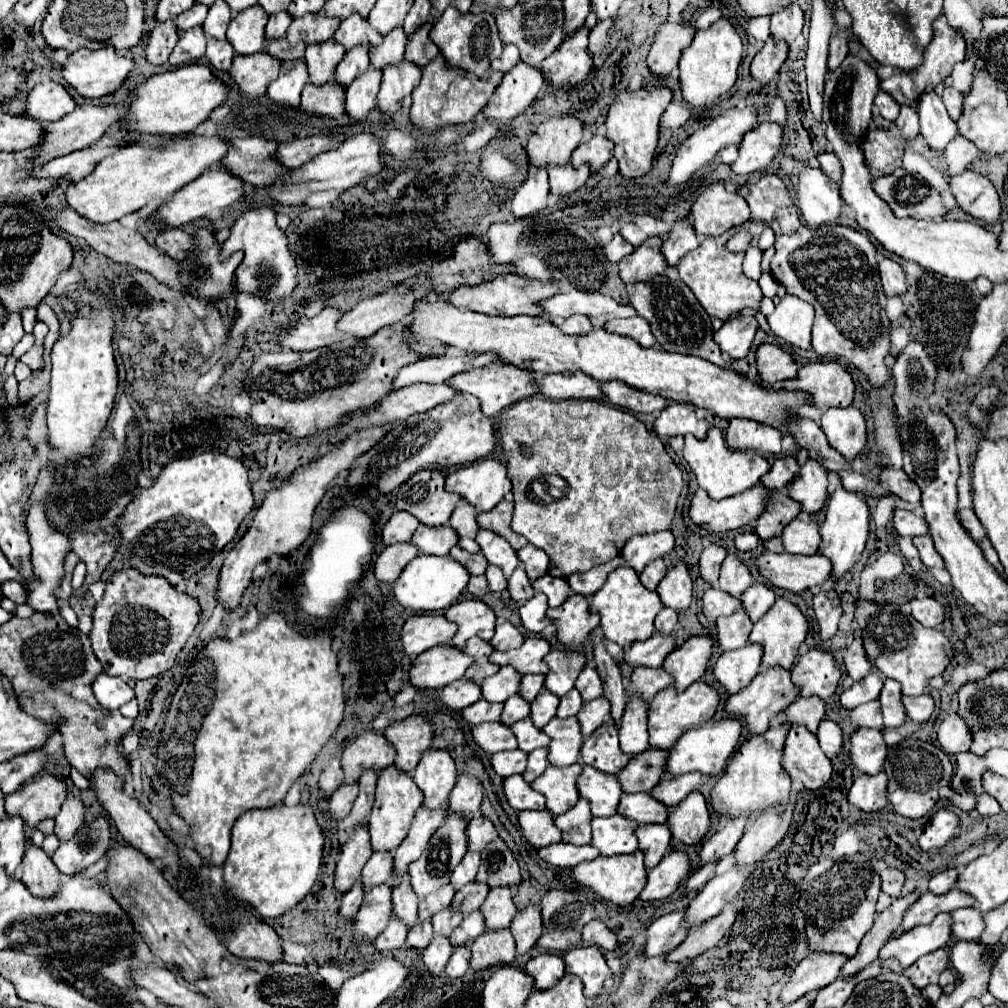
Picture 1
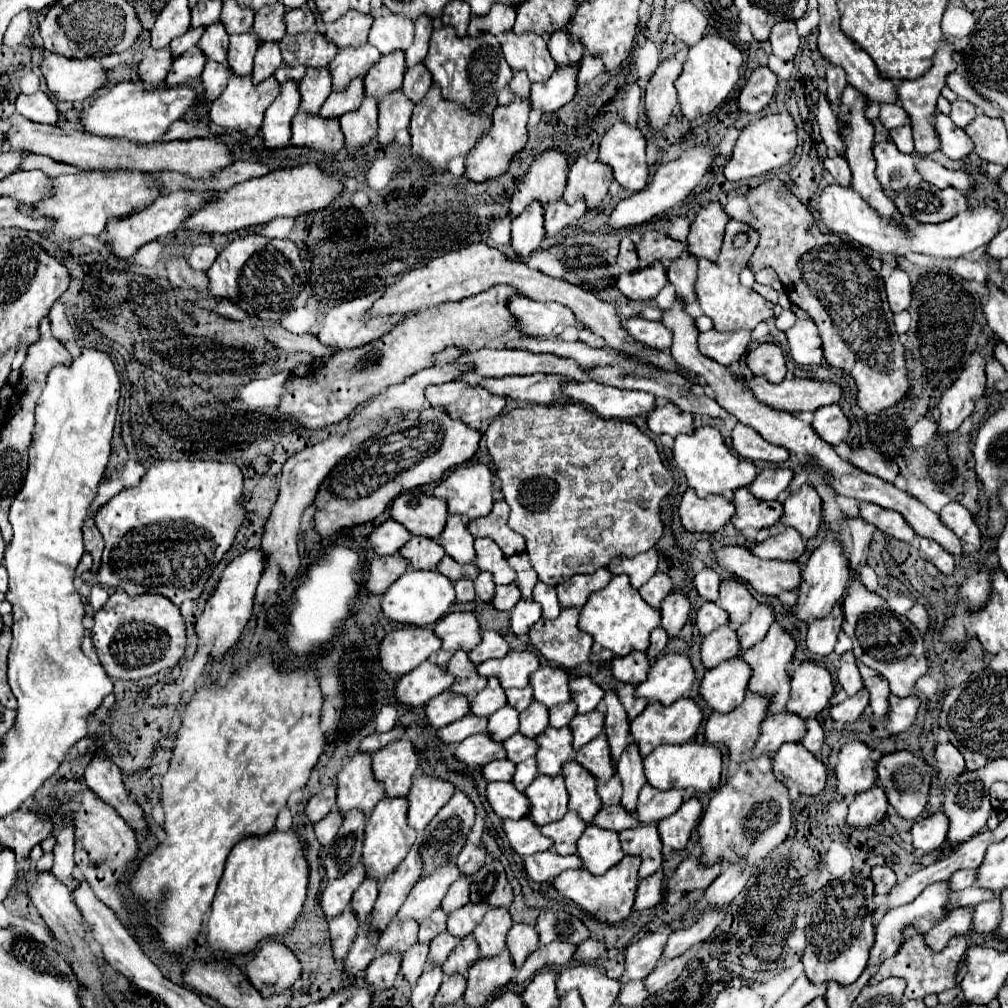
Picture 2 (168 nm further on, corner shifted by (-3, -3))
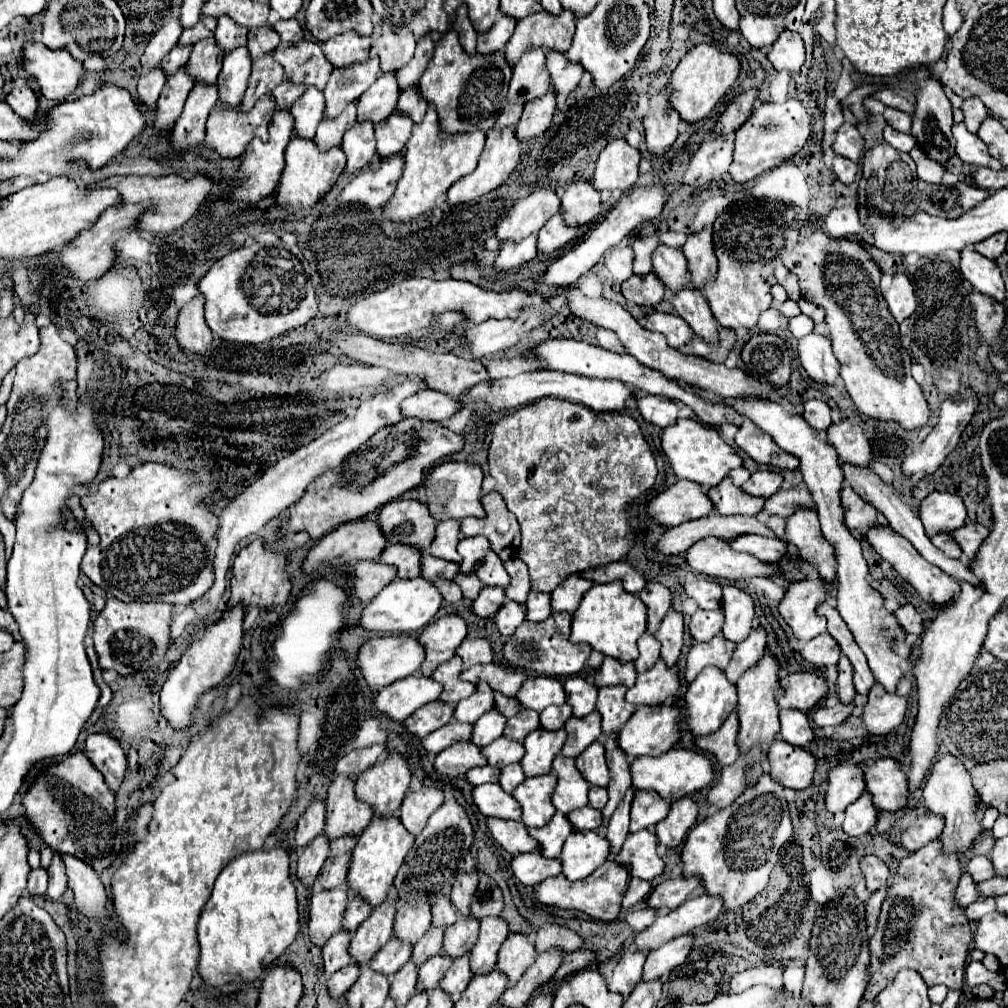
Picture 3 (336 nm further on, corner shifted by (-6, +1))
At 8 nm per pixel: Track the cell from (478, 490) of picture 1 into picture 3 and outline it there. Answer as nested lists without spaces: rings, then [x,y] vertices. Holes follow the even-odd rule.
[[[442,462],[438,466],[434,466],[422,486],[418,486],[418,500],[428,506],[430,514],[436,520],[458,520],[458,518],[466,518],[466,516],[474,516],[474,518],[484,518],[484,508],[480,504],[480,496],[482,496],[482,468],[478,464],[466,464],[466,462]]]

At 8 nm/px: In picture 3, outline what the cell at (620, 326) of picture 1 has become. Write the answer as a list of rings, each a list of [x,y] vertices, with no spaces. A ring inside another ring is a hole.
[[[652,312],[650,316],[642,318],[640,324],[642,324],[646,330],[662,332],[672,348],[680,348],[680,346],[690,344],[692,336],[694,336],[692,330],[690,330],[690,326],[688,326],[680,316],[674,316],[674,314]]]

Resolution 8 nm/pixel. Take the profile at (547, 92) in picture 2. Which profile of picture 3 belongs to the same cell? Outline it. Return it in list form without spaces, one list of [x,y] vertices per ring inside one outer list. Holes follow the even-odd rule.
[[[550,90],[546,96],[532,100],[524,106],[522,118],[516,124],[516,136],[520,142],[528,142],[532,138],[538,138],[544,134],[552,124],[552,114],[556,110],[556,96],[554,90]]]

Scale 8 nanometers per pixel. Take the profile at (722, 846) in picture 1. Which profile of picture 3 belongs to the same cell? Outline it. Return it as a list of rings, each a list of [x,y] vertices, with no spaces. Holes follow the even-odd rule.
[[[694,876],[664,880],[650,892],[646,904],[648,908],[654,908],[654,910],[666,910],[666,908],[674,910],[682,902],[686,902],[690,896],[694,896],[698,890],[700,890],[700,880]]]

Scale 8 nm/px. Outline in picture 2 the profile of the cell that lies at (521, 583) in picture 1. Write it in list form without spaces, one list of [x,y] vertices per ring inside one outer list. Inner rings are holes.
[[[507,584],[507,586],[497,586],[495,596],[493,596],[493,606],[499,610],[513,610],[515,602],[521,600],[519,588],[515,584]]]

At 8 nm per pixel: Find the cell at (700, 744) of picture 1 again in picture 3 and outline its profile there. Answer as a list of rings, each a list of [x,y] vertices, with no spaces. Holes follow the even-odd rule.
[[[672,748],[656,758],[652,756],[642,756],[632,760],[630,764],[630,776],[632,776],[632,786],[636,790],[654,790],[660,794],[664,800],[674,802],[690,792],[696,792],[714,780],[714,766],[710,758],[702,752],[692,752],[684,748]]]

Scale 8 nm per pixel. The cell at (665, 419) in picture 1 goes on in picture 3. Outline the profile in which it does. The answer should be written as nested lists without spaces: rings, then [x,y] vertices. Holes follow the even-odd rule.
[[[650,394],[636,398],[636,404],[638,404],[642,418],[660,428],[674,424],[678,418],[678,410],[680,410],[674,400],[662,398],[662,396],[650,396]]]

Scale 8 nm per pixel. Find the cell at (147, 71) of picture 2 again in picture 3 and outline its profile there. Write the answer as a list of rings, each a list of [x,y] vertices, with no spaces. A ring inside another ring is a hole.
[[[160,68],[142,72],[142,76],[138,80],[138,98],[140,98],[140,102],[152,108],[156,104],[158,96],[160,96],[164,84],[166,84],[166,74]]]

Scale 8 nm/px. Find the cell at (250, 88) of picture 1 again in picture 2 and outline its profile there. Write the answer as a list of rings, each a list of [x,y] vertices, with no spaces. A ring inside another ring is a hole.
[[[233,74],[229,78],[223,94],[211,104],[209,116],[215,124],[223,126],[227,132],[241,130],[247,136],[253,136],[253,134],[259,132],[261,122],[263,122],[263,114],[269,108],[269,104],[277,98],[277,94],[279,94],[279,82],[273,76],[267,78],[267,82],[261,82],[259,86],[253,86],[251,76],[249,78],[235,78],[235,74]]]

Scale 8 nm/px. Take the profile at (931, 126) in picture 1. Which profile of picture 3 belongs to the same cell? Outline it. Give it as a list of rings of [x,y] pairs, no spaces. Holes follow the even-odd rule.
[[[954,124],[952,132],[956,138],[956,154],[962,162],[974,166],[990,166],[992,156],[988,154],[986,144],[976,134],[968,132],[964,124]]]

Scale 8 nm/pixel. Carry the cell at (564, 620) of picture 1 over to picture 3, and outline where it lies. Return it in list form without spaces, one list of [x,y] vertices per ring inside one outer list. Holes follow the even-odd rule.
[[[554,612],[544,622],[538,622],[538,624],[522,622],[510,638],[502,640],[504,666],[518,668],[518,670],[532,670],[540,676],[554,676],[554,678],[578,674],[584,668],[592,648],[586,644],[572,644],[568,640],[570,622],[572,622],[572,616],[568,612]]]

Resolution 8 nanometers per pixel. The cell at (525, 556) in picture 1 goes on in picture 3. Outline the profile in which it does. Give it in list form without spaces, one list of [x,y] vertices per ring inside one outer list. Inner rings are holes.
[[[510,558],[504,562],[506,572],[510,574],[510,586],[506,588],[506,598],[514,600],[518,604],[526,602],[526,596],[530,592],[530,578],[528,578],[528,568],[522,566],[522,560]]]

